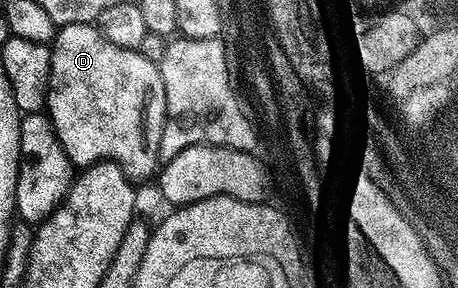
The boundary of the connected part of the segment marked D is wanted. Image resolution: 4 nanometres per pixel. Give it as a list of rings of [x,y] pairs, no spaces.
[[[92,23],[59,26],[55,37],[53,37],[50,42],[50,48],[52,50],[52,58],[50,59],[50,79],[48,80],[48,103],[46,112],[48,117],[52,120],[54,131],[58,135],[58,139],[62,143],[62,147],[66,151],[68,158],[72,161],[73,166],[87,167],[89,165],[96,165],[99,161],[112,161],[113,164],[117,165],[117,167],[123,171],[125,177],[133,183],[146,180],[152,172],[153,176],[158,169],[156,152],[158,151],[160,136],[164,130],[164,108],[166,107],[159,64],[150,59],[146,59],[137,50],[127,49],[126,47],[114,47],[114,43],[110,43],[108,39],[103,37],[99,28]]]

